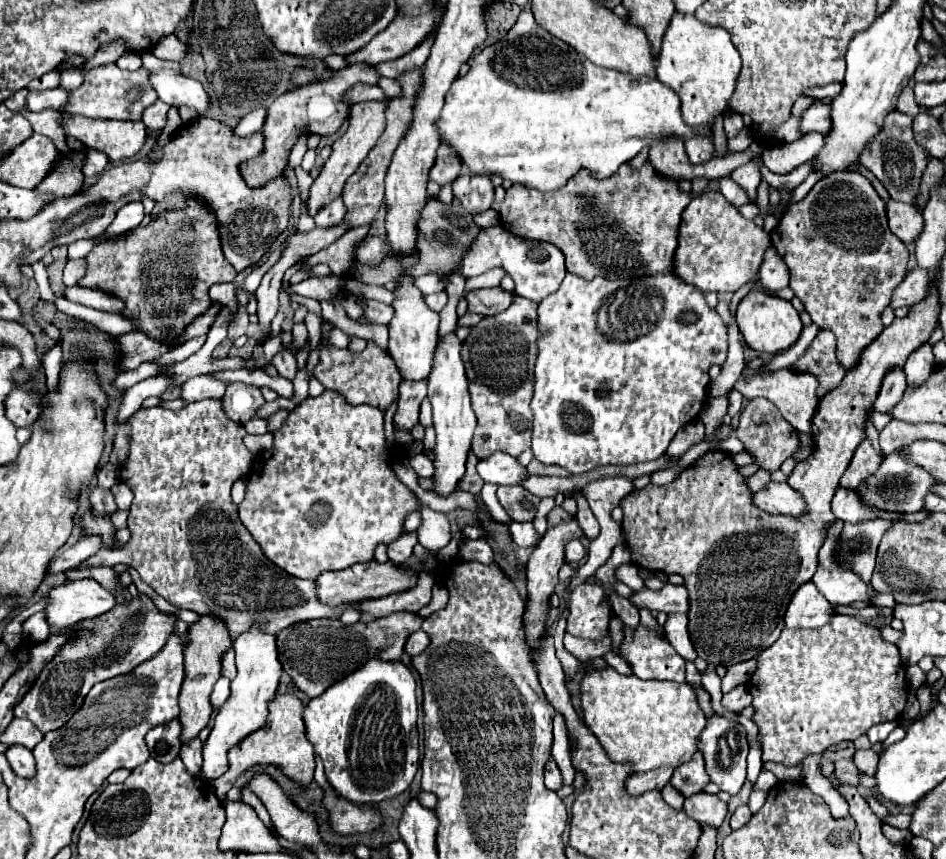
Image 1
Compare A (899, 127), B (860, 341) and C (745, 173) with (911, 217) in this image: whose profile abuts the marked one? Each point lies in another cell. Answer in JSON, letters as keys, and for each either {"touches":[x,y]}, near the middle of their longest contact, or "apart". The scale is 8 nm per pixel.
{"A":{"touches":[902,201]},"B":{"touches":[891,229]},"C":"apart"}

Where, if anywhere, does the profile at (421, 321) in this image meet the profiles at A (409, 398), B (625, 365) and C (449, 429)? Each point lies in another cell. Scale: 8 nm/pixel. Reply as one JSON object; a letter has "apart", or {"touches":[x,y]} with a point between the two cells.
{"A":{"touches":[413,379]},"B":"apart","C":{"touches":[432,357]}}

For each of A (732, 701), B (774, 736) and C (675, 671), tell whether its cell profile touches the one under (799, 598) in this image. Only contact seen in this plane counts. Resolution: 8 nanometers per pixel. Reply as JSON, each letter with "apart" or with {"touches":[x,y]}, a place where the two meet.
{"A":"apart","B":{"touches":[809,628]},"C":"apart"}

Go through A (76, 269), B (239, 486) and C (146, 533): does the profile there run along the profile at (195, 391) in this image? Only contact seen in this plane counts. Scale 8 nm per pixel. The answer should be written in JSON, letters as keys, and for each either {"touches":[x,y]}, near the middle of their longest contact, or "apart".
{"A":"apart","B":"apart","C":{"touches":[203,399]}}

